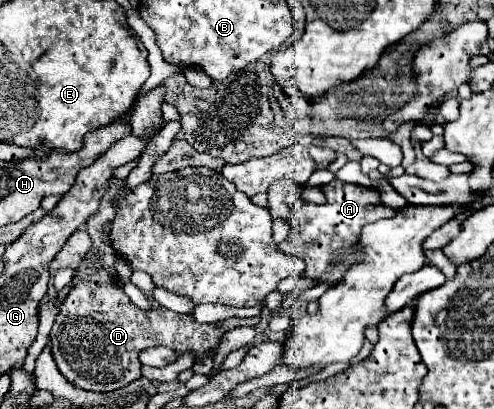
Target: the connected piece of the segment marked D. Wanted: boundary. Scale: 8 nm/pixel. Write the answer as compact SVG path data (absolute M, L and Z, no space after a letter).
M87 282L77 284L61 304L51 330L51 346L59 372L73 386L91 392L113 392L139 378L137 356L143 348L163 344L175 350L177 356L189 352L193 358L205 358L219 346L223 334L217 324L199 324L193 316L181 316L163 306L141 310L117 282Z

